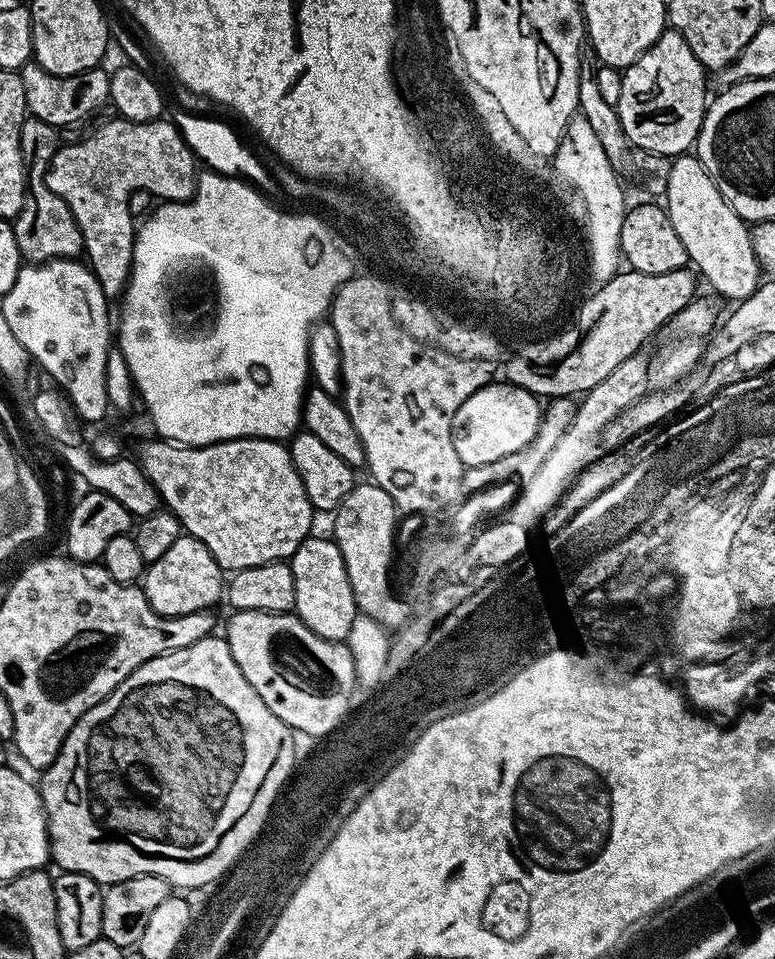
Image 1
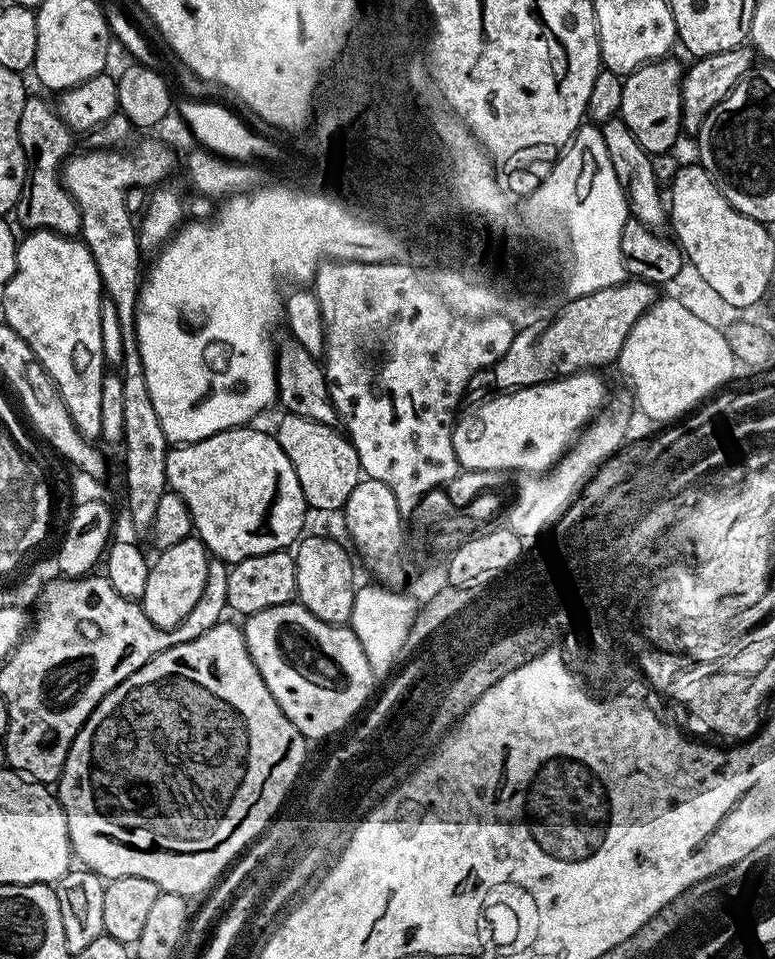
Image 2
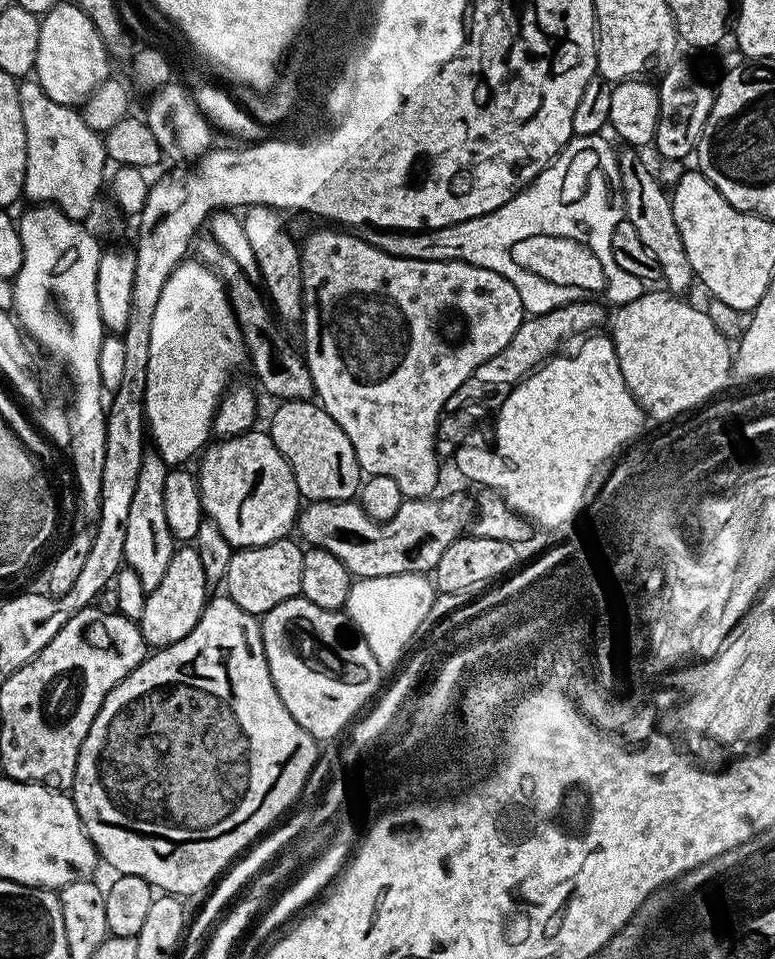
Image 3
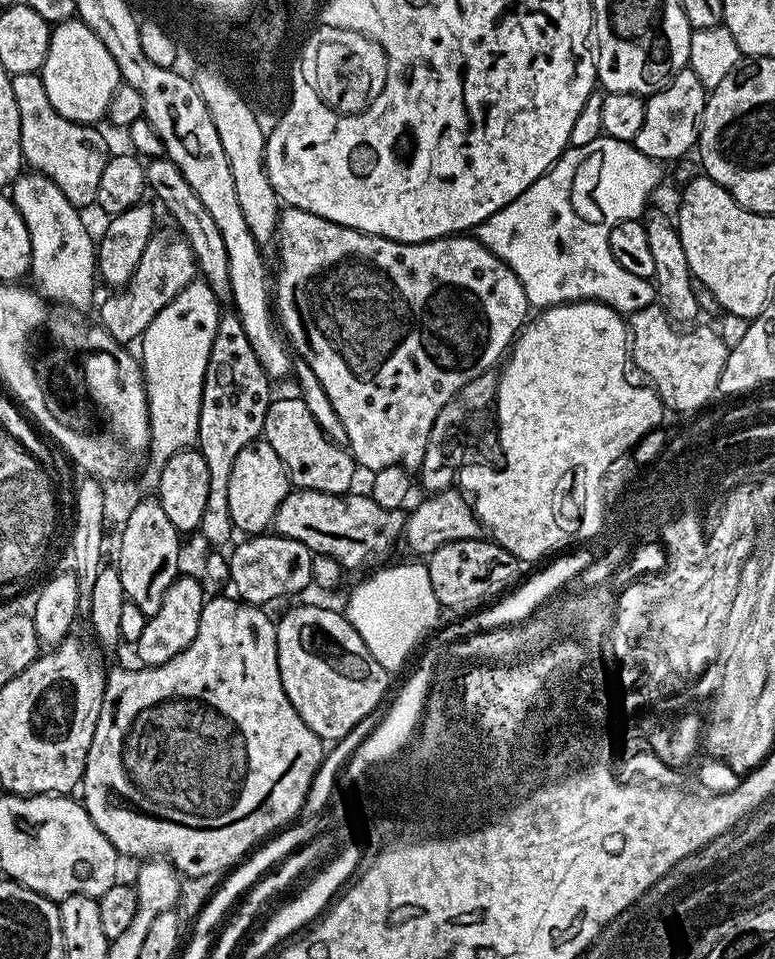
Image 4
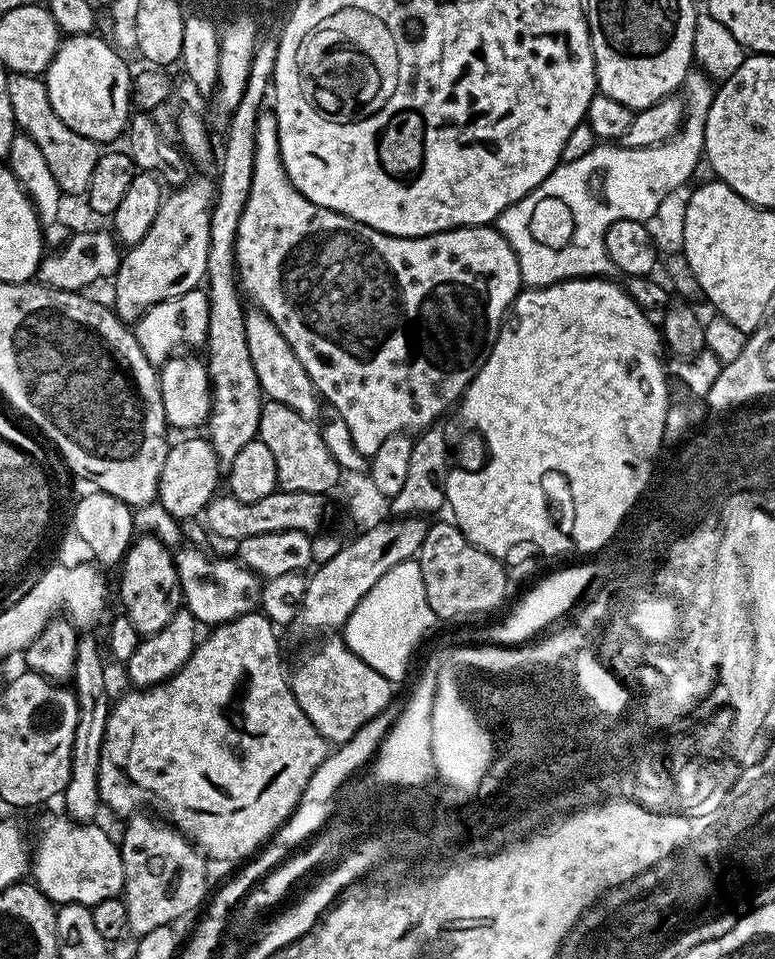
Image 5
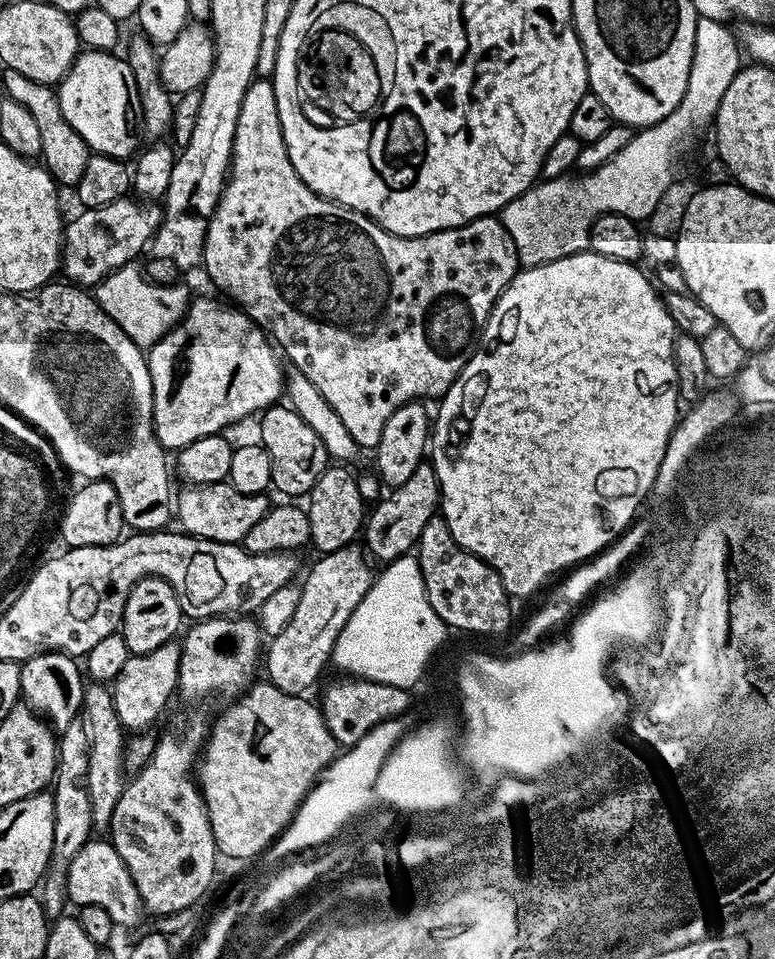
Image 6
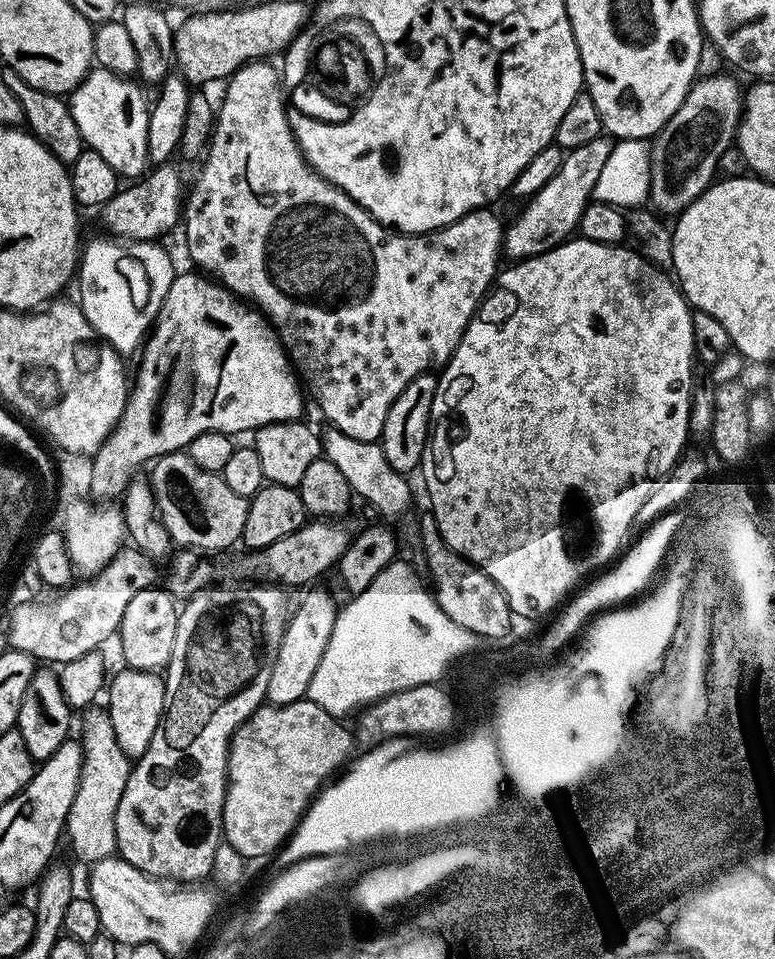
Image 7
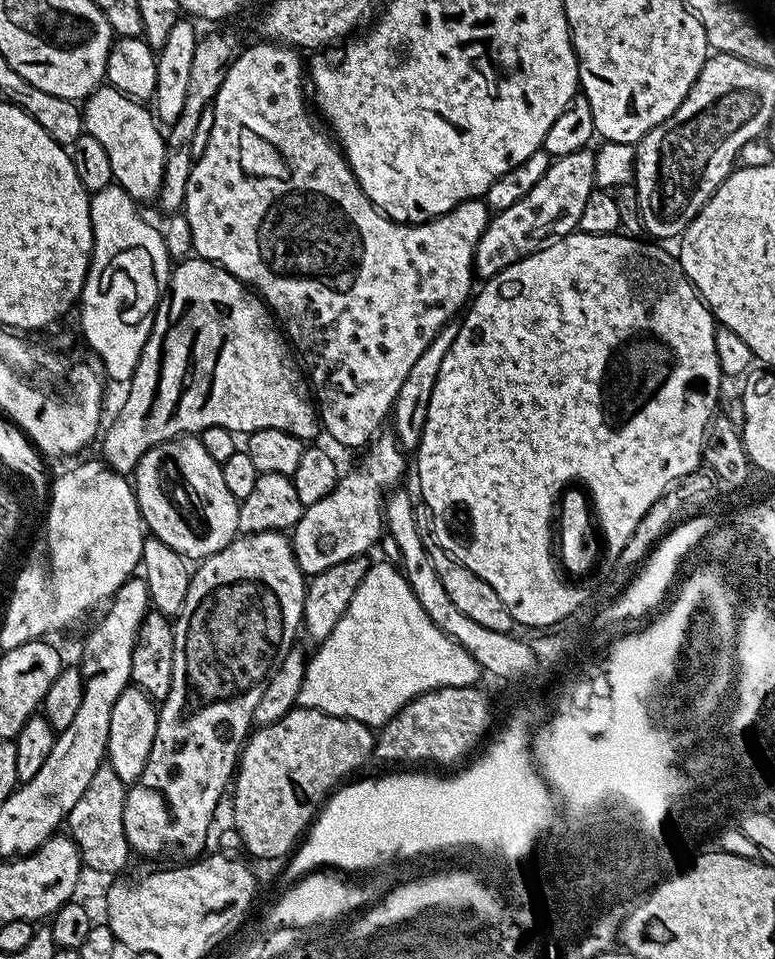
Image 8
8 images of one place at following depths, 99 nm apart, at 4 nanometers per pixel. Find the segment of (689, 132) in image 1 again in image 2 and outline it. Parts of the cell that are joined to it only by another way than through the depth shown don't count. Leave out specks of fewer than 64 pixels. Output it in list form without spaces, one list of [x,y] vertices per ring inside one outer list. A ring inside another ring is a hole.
[[[642,67],[623,77],[624,89],[618,116],[626,122],[626,126],[630,126],[634,138],[638,138],[645,152],[659,154],[669,151],[676,135],[682,132],[680,84],[678,76],[672,72],[652,72],[648,76],[648,71],[647,67]]]

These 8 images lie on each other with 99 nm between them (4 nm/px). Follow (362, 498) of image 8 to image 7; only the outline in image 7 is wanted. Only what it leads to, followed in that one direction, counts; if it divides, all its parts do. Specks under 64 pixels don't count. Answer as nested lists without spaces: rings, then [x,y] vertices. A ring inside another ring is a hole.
[[[316,518],[311,522],[305,522],[294,534],[286,534],[286,538],[278,538],[270,546],[262,551],[252,550],[240,560],[241,577],[252,582],[275,582],[289,589],[312,586],[323,572],[332,572],[340,561],[340,556],[348,548],[350,533],[340,525],[328,518]]]

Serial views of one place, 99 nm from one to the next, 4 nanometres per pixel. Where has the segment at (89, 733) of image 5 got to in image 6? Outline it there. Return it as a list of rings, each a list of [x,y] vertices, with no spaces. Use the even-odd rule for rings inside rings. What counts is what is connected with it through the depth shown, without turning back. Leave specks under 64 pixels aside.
[[[78,718],[74,722],[70,722],[70,726],[66,726],[59,733],[58,751],[56,754],[56,774],[54,777],[54,787],[51,789],[52,801],[54,802],[54,846],[52,847],[52,861],[48,864],[47,873],[42,881],[42,889],[44,888],[42,903],[45,912],[52,918],[61,915],[65,911],[64,904],[66,905],[66,893],[68,891],[68,867],[70,866],[70,862],[74,862],[78,850],[82,850],[82,846],[88,843],[94,832],[90,794],[87,792],[87,771],[90,763],[90,748],[90,738],[88,737],[87,726],[83,719]]]

